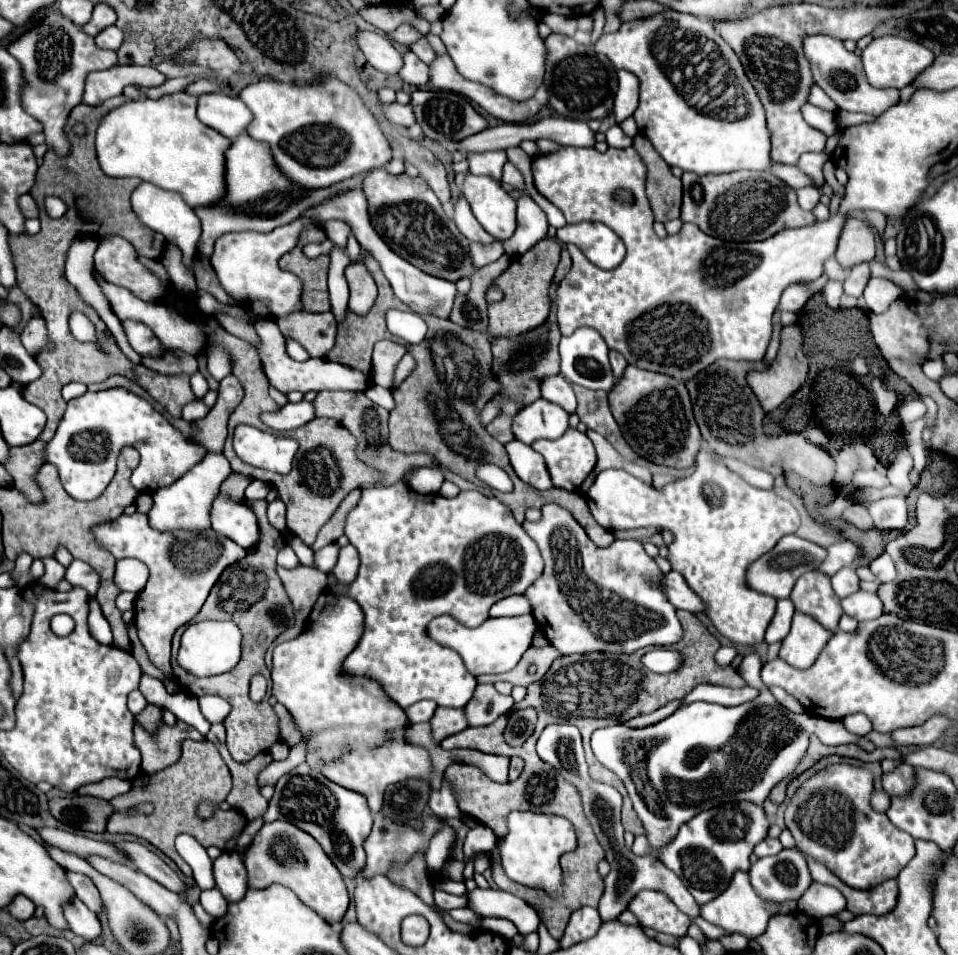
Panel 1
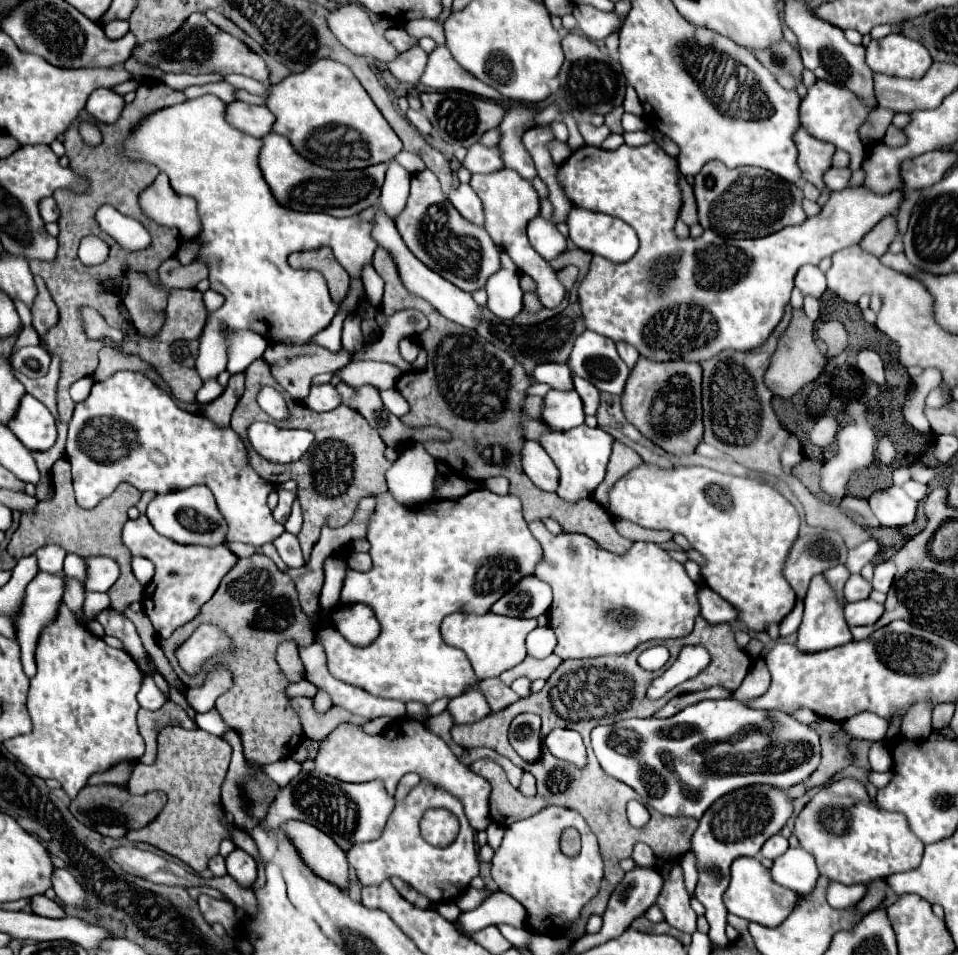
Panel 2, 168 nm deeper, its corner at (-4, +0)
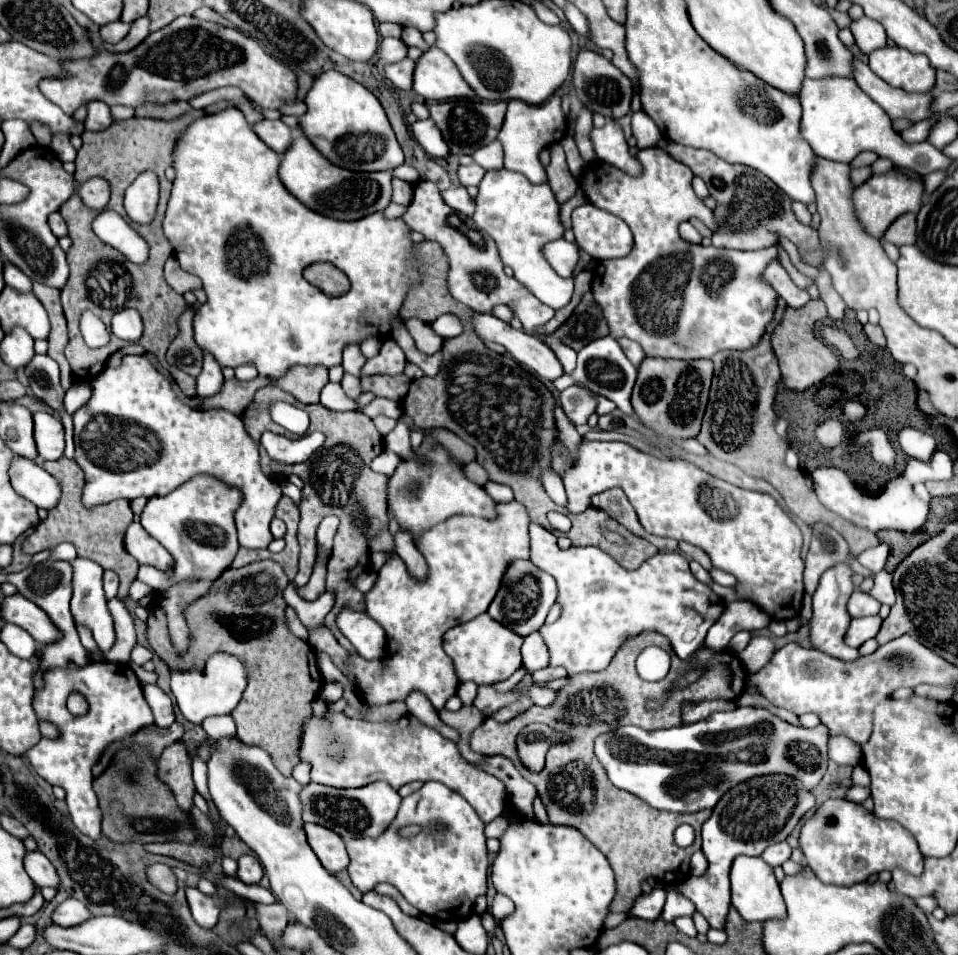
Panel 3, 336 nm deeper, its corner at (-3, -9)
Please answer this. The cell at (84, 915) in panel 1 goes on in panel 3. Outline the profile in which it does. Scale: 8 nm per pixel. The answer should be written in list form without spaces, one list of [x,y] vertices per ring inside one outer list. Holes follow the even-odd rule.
[[[28,852],[24,858],[24,868],[38,888],[58,888],[58,872],[42,852]]]

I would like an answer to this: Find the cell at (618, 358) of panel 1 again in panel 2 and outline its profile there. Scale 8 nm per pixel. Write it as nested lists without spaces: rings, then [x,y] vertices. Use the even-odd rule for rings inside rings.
[[[619,341],[619,343],[617,343],[617,349],[619,349],[619,355],[623,357],[623,361],[627,361],[629,369],[631,369],[631,367],[637,363],[637,359],[639,359],[639,353],[637,353],[637,349],[635,349],[633,345],[625,343],[625,341]]]

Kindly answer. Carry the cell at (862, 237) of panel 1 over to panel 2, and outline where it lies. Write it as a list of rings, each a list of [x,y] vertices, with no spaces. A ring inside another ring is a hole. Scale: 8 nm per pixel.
[[[893,215],[885,217],[883,221],[879,221],[871,233],[867,233],[867,237],[863,237],[861,245],[863,249],[867,249],[871,255],[875,257],[881,257],[887,253],[889,245],[893,243],[893,239],[897,237],[897,221]]]

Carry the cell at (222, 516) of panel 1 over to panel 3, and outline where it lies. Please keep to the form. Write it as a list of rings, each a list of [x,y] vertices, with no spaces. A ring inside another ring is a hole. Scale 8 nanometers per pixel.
[[[126,356],[122,366],[102,370],[102,374],[92,380],[90,402],[76,410],[72,418],[76,444],[74,460],[84,470],[86,478],[82,488],[82,504],[86,508],[108,504],[118,498],[134,500],[138,496],[166,496],[190,478],[208,474],[242,492],[242,504],[234,514],[238,544],[242,548],[268,548],[268,544],[274,540],[270,534],[270,520],[274,518],[274,508],[282,496],[282,490],[278,482],[272,482],[262,474],[258,464],[258,446],[246,434],[240,416],[224,410],[192,410],[178,400],[170,382],[144,356]]]

